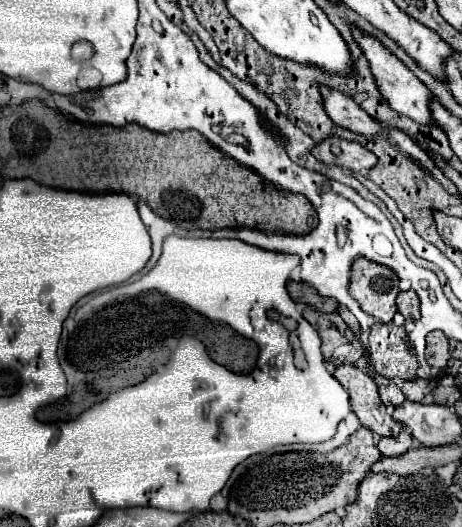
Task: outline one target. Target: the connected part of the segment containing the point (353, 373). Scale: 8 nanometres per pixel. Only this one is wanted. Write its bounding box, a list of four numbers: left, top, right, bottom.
[334,363,402,437]

